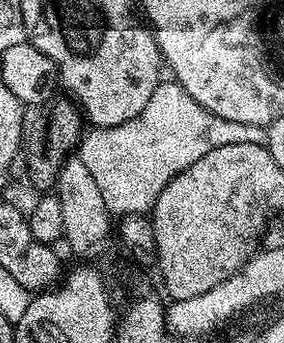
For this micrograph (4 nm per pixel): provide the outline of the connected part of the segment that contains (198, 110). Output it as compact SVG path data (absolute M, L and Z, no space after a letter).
M161 79L160 85L150 94L150 102L142 109L138 118L122 122L122 126L92 128L83 133L78 145L81 162L90 166L98 190L102 190L102 202L106 202L109 213L121 218L126 215L151 213L158 202L158 194L186 166L194 166L202 154L218 150L218 146L234 146L238 142L264 144L266 132L261 125L229 122L227 118L218 118L210 114L175 79Z

